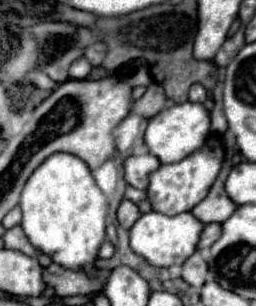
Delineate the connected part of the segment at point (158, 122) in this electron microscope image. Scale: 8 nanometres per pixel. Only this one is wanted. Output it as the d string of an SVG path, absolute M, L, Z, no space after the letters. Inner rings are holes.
M184 102L184 104L174 104L170 108L162 110L160 114L156 114L154 118L150 118L144 140L146 140L148 150L162 164L172 164L172 162L180 162L180 160L184 160L184 156L190 156L192 152L196 152L196 148L200 148L206 142L208 134L210 134L210 112L206 110L206 106Z

